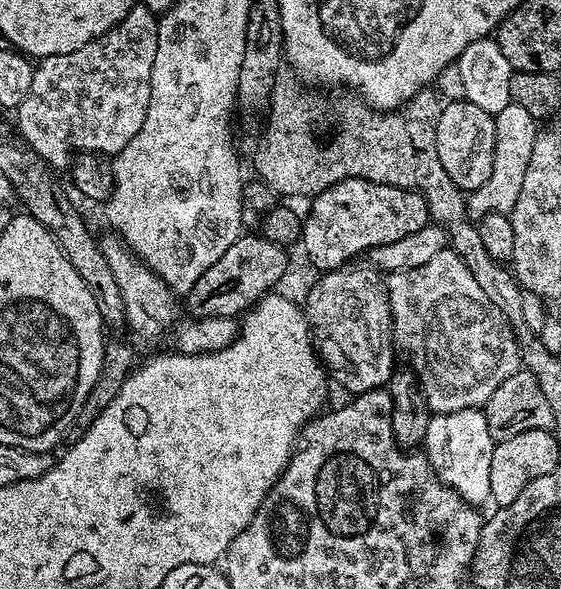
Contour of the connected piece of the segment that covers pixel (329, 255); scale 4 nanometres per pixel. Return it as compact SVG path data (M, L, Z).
M345 178L339 184L327 188L322 194L312 199L313 207L303 218L300 245L305 245L305 254L318 266L318 271L328 272L338 269L356 254L368 252L375 246L391 244L395 240L403 240L403 236L411 236L419 232L424 226L430 225L429 210L425 207L425 200L418 191L404 190L391 184L379 184L362 178Z

